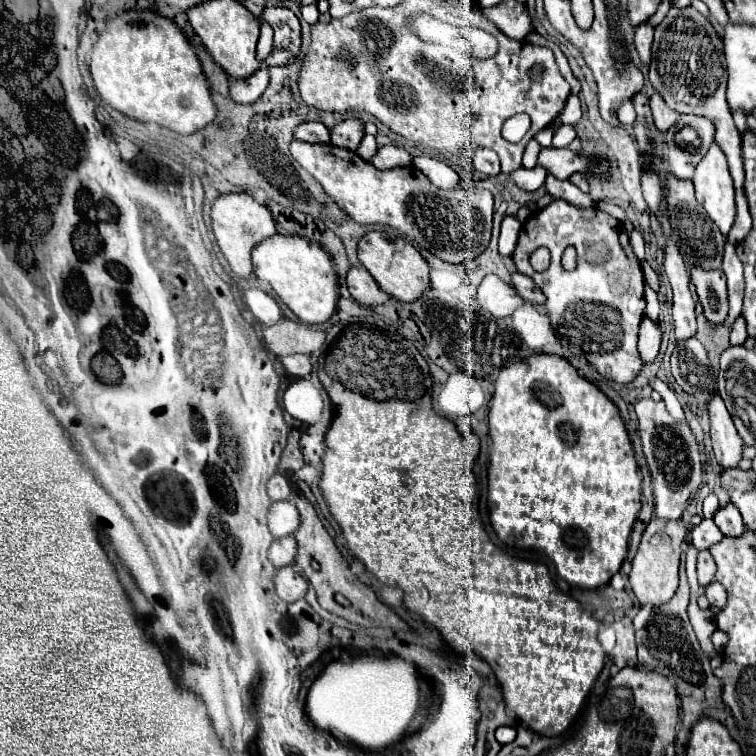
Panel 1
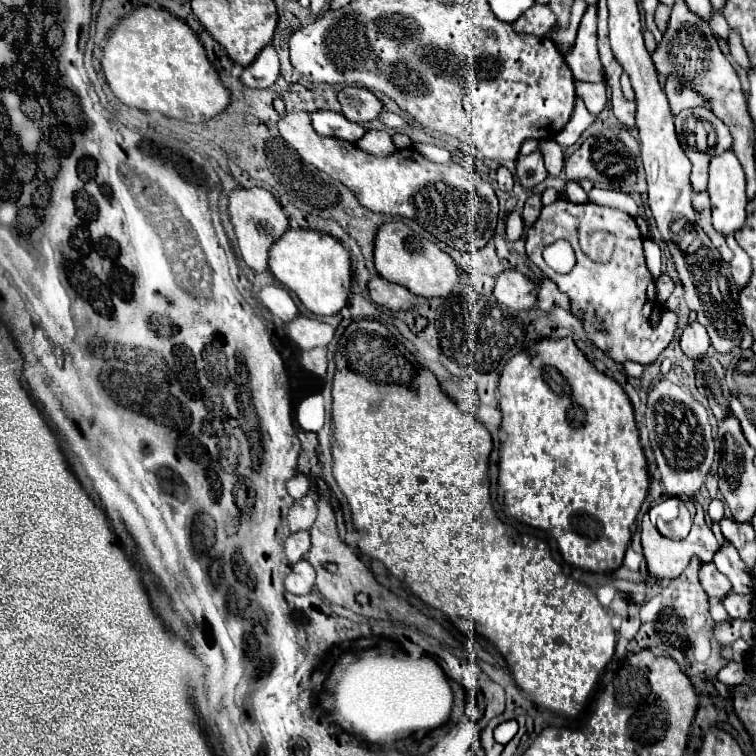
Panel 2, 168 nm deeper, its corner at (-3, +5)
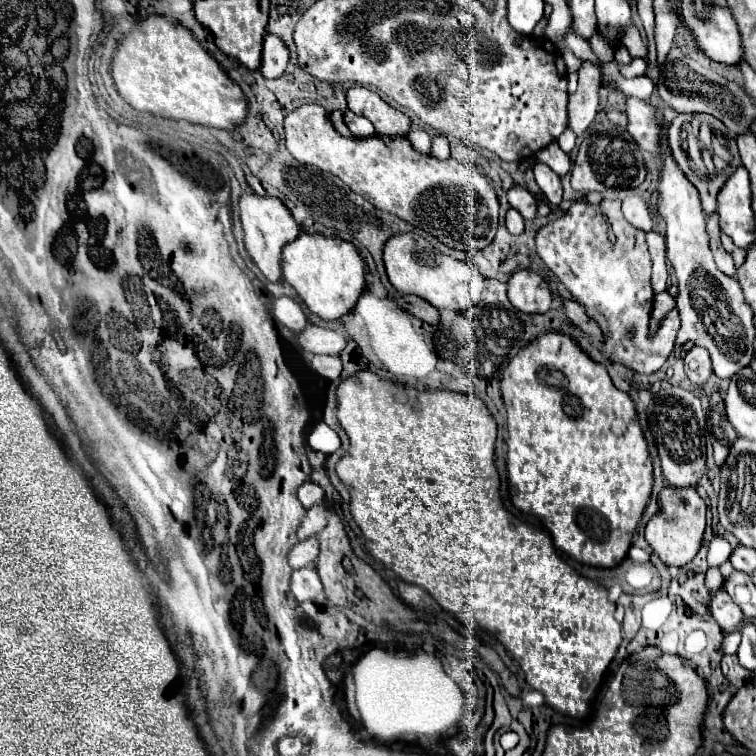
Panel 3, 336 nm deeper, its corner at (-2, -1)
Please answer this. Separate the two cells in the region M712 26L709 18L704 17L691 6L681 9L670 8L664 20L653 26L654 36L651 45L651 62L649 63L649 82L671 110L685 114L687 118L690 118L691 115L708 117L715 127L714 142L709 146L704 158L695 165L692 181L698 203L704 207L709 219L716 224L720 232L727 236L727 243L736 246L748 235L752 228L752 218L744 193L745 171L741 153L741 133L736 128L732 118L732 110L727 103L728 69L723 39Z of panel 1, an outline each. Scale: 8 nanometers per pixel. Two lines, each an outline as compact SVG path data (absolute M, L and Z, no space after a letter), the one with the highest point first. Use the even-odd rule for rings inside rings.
M693 7L670 8L664 20L654 28L649 63L649 82L671 110L685 114L708 117L715 127L714 142L724 152L735 187L736 216L727 243L736 246L752 228L747 199L745 199L745 171L742 159L742 138L732 118L727 103L728 69L724 55L723 39L716 33L709 18Z
M712 142L693 172L696 200L720 232L728 236L736 216L735 187L727 159L716 142Z

